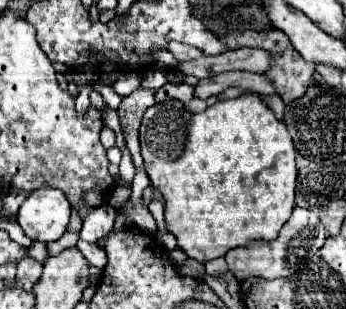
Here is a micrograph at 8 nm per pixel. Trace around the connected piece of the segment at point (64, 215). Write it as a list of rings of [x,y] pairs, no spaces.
[[[40,187],[22,203],[16,219],[32,241],[58,241],[70,223],[70,203],[62,191]]]

